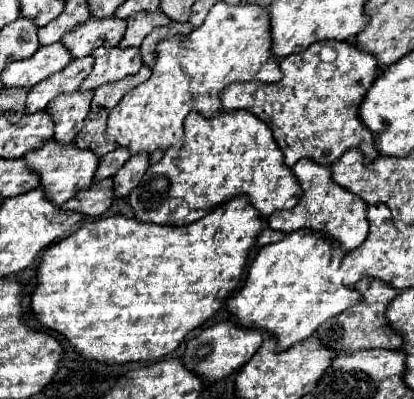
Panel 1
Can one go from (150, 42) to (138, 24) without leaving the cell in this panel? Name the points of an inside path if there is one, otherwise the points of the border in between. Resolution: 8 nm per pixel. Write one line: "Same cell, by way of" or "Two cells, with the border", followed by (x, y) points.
Two cells, with the border (140, 46), (143, 42), (143, 39), (145, 39), (145, 37), (149, 35), (151, 31), (154, 31), (156, 28), (162, 26), (167, 26), (170, 23)

